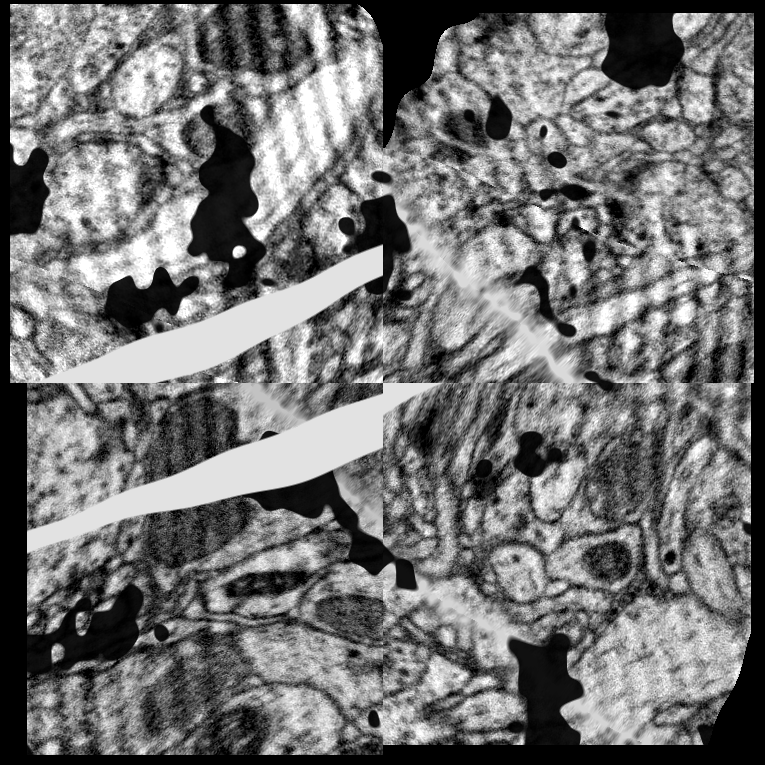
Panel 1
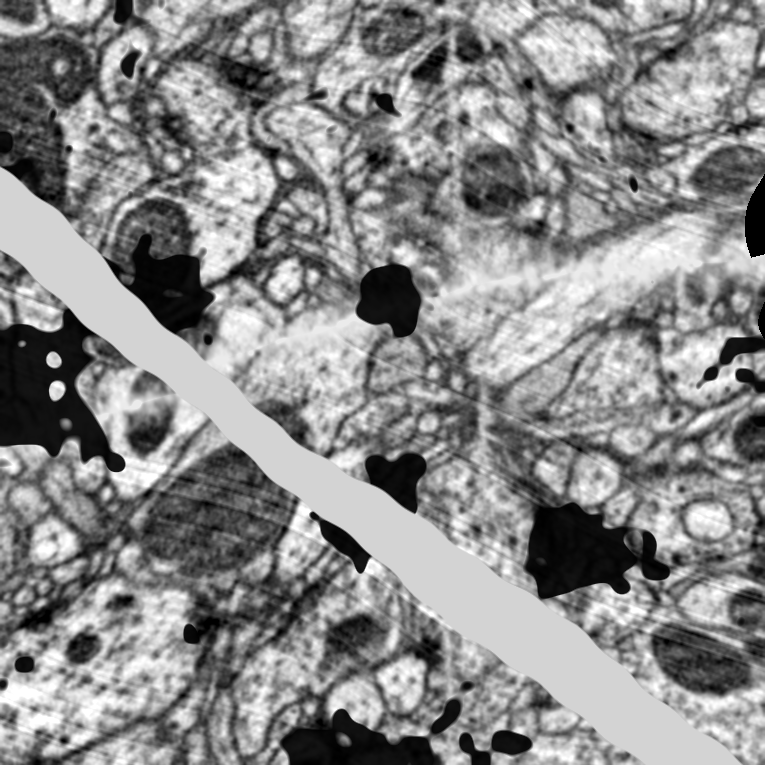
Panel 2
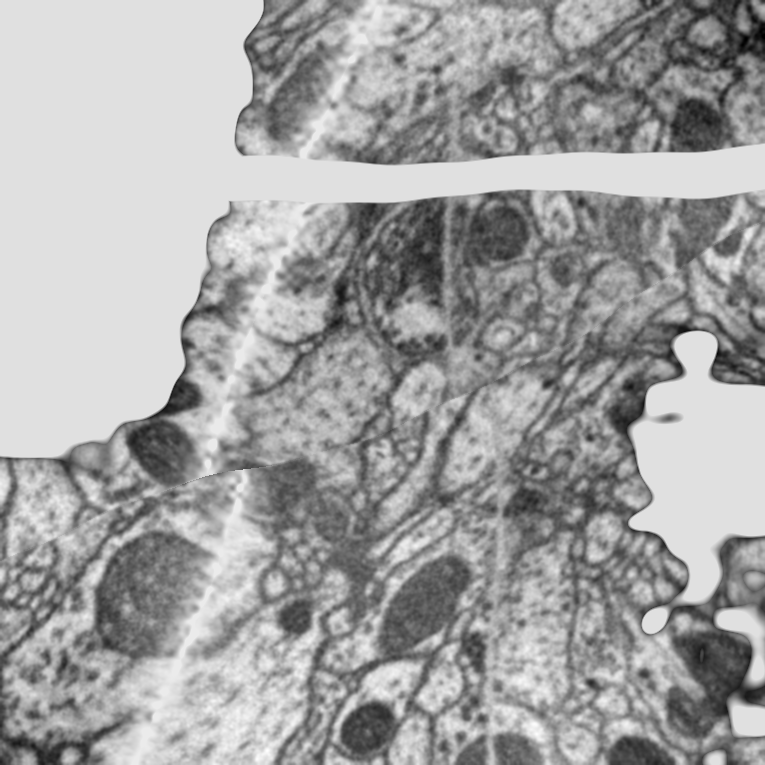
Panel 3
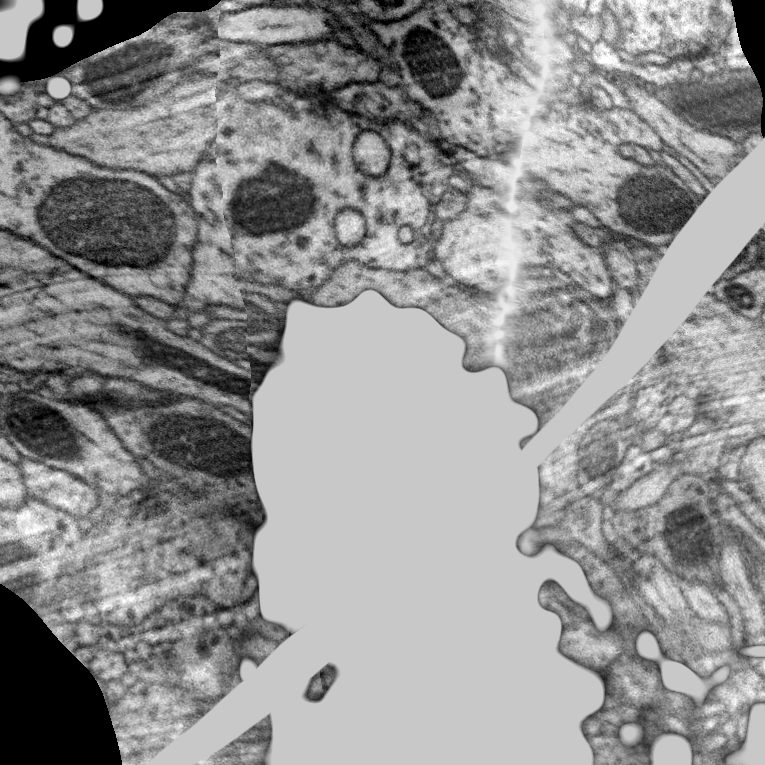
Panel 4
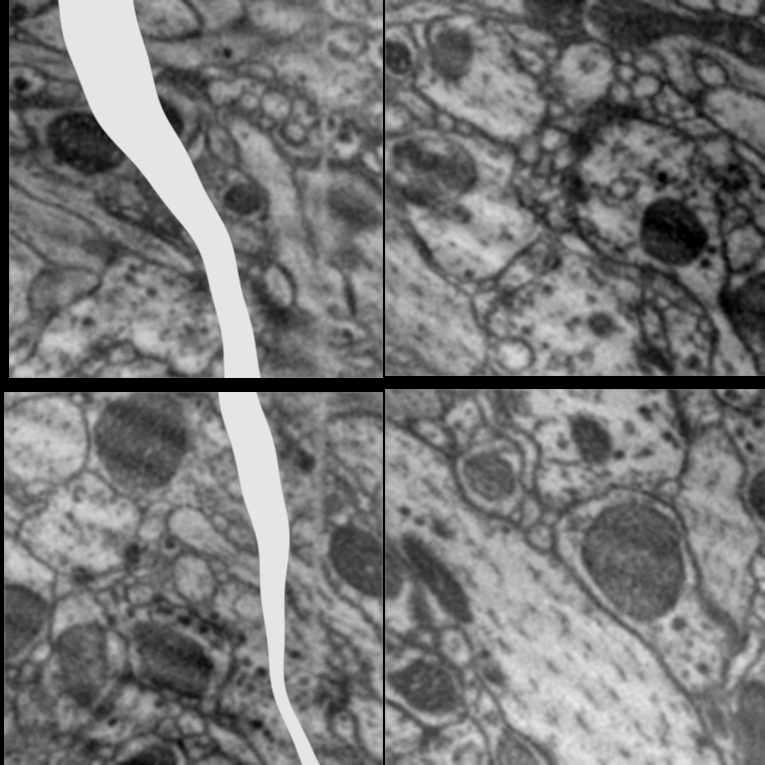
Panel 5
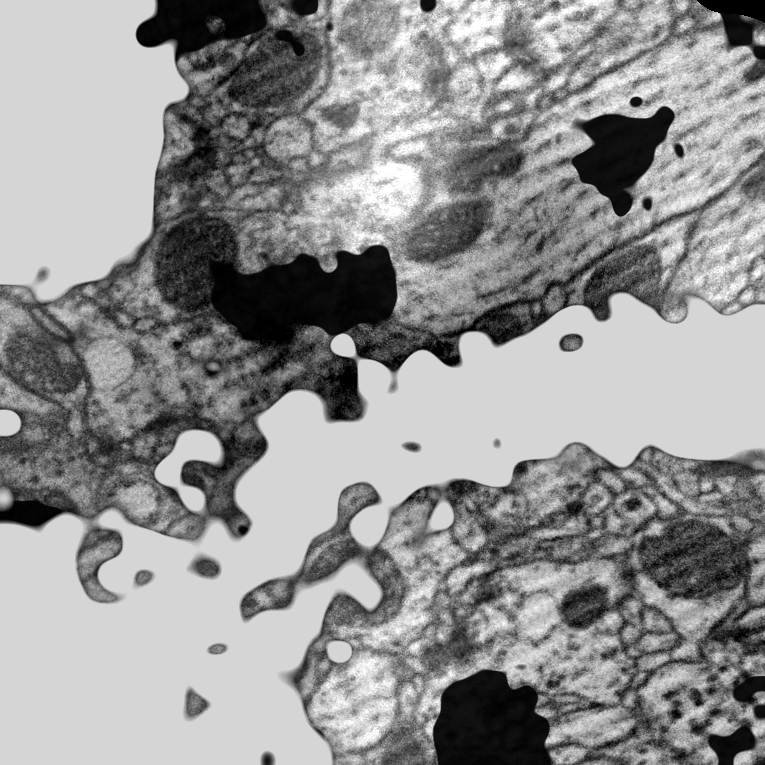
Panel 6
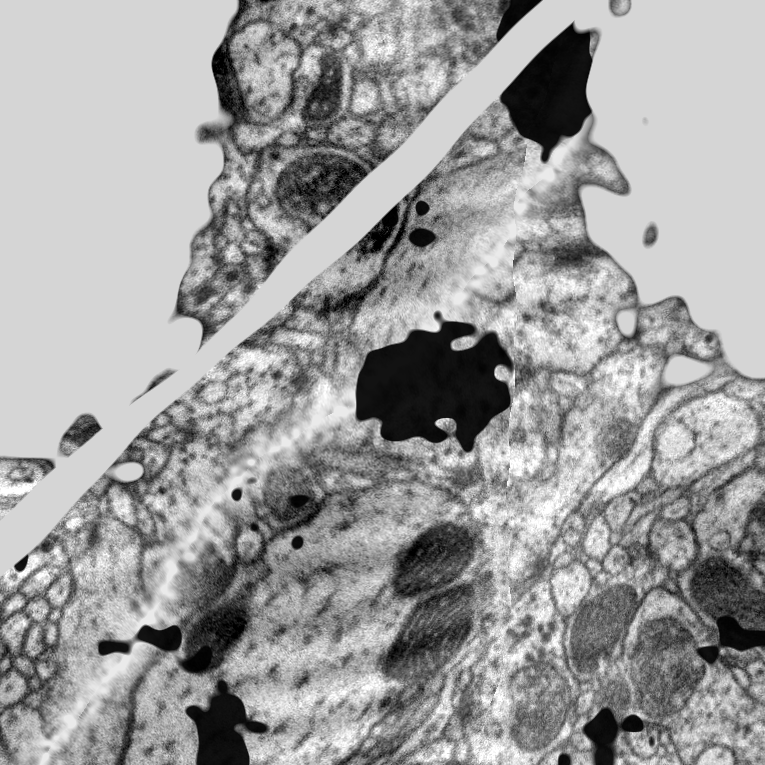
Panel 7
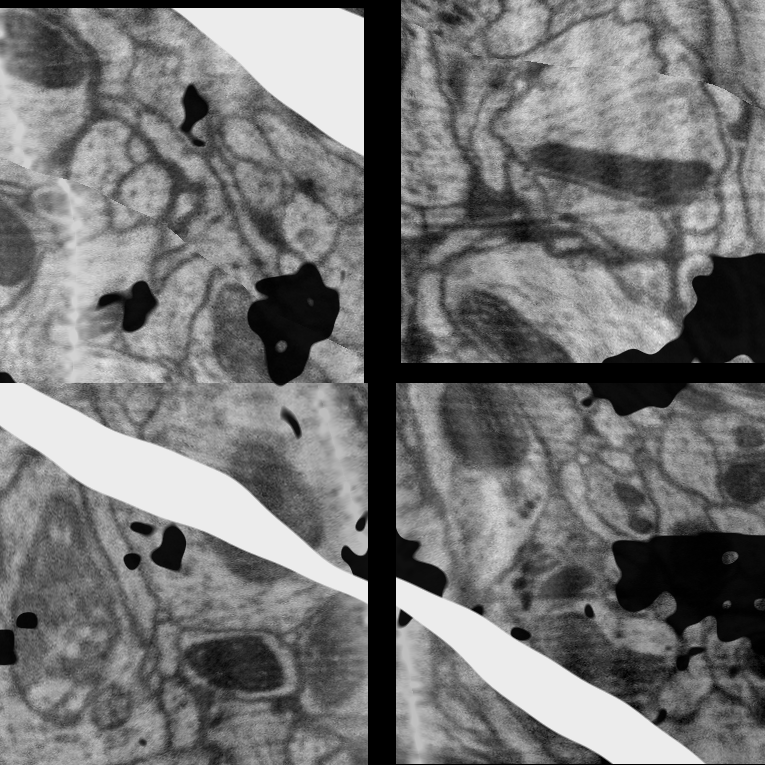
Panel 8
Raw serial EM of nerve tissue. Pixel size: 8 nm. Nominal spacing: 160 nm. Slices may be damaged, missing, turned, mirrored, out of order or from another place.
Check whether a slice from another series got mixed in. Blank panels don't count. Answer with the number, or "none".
8

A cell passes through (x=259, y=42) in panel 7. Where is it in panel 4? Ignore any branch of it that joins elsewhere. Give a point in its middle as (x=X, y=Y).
(x=577, y=155)

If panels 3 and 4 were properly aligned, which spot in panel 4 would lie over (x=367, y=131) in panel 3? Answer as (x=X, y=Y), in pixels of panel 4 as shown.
(x=612, y=258)

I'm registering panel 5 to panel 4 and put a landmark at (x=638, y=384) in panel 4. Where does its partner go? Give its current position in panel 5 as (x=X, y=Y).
(x=314, y=157)

